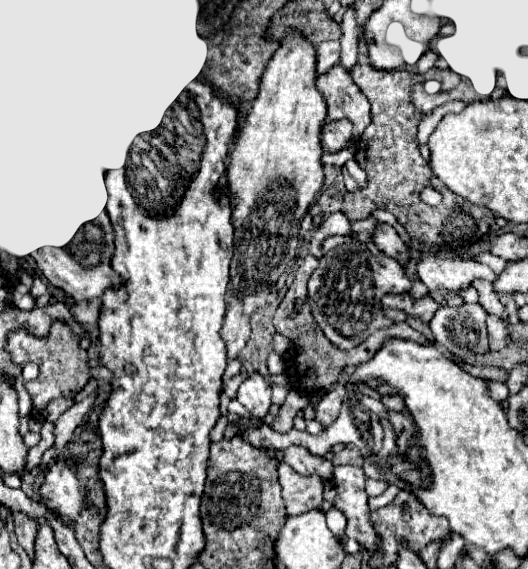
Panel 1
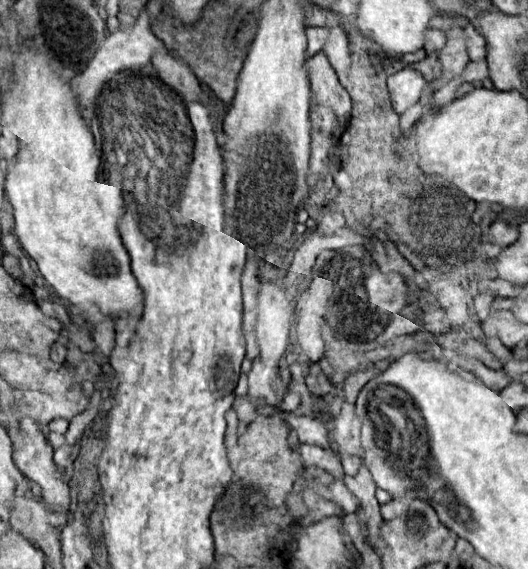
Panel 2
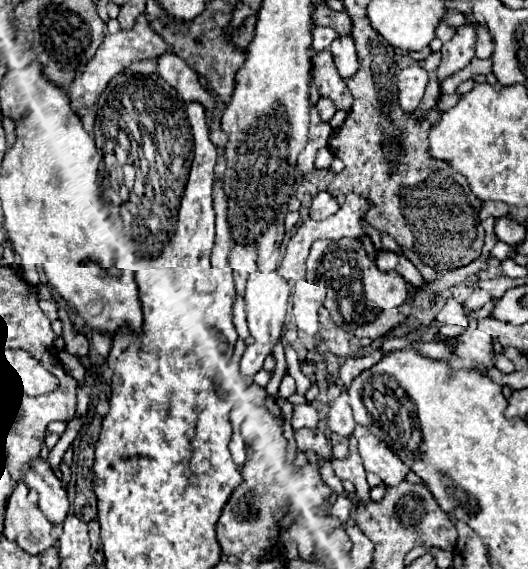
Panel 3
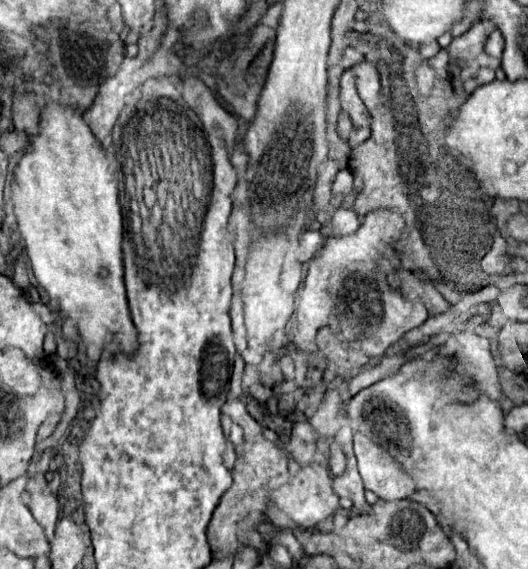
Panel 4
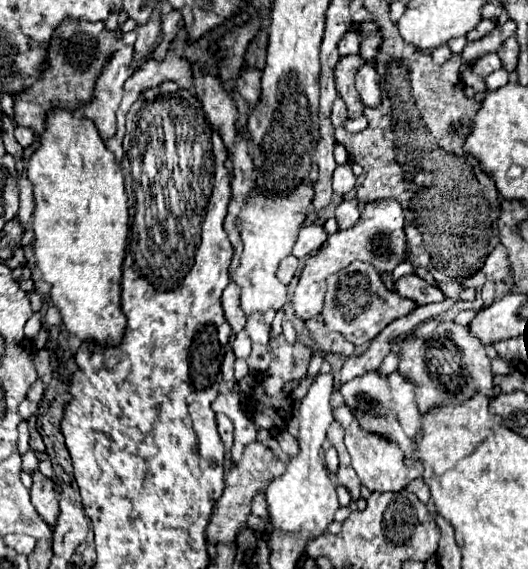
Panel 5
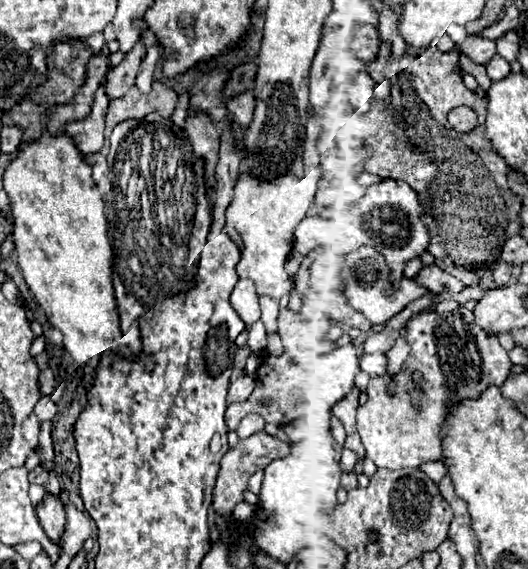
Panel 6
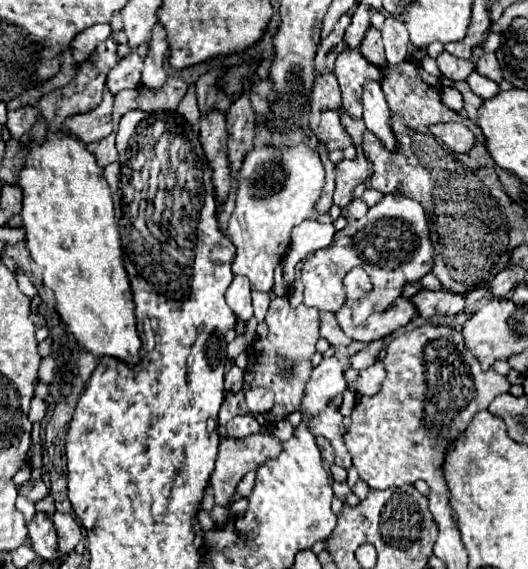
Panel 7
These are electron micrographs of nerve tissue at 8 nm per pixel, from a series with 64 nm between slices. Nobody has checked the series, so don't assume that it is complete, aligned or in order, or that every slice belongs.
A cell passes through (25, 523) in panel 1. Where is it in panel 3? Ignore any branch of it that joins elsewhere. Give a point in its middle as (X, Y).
(50, 561)

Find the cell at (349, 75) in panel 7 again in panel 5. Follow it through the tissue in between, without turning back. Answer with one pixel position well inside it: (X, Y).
(346, 70)

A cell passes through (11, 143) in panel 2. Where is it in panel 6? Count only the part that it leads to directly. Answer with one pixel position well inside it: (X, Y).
(10, 137)

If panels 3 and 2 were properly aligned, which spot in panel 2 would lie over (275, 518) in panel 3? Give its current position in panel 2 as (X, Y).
(273, 516)

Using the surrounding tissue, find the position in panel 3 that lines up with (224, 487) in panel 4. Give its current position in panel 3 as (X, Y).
(234, 484)

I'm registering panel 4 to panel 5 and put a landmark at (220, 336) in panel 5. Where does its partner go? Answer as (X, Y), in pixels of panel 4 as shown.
(229, 345)

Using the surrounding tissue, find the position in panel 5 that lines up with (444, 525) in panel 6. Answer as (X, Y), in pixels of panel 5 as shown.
(430, 540)

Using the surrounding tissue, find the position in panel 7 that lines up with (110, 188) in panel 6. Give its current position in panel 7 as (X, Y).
(116, 172)

